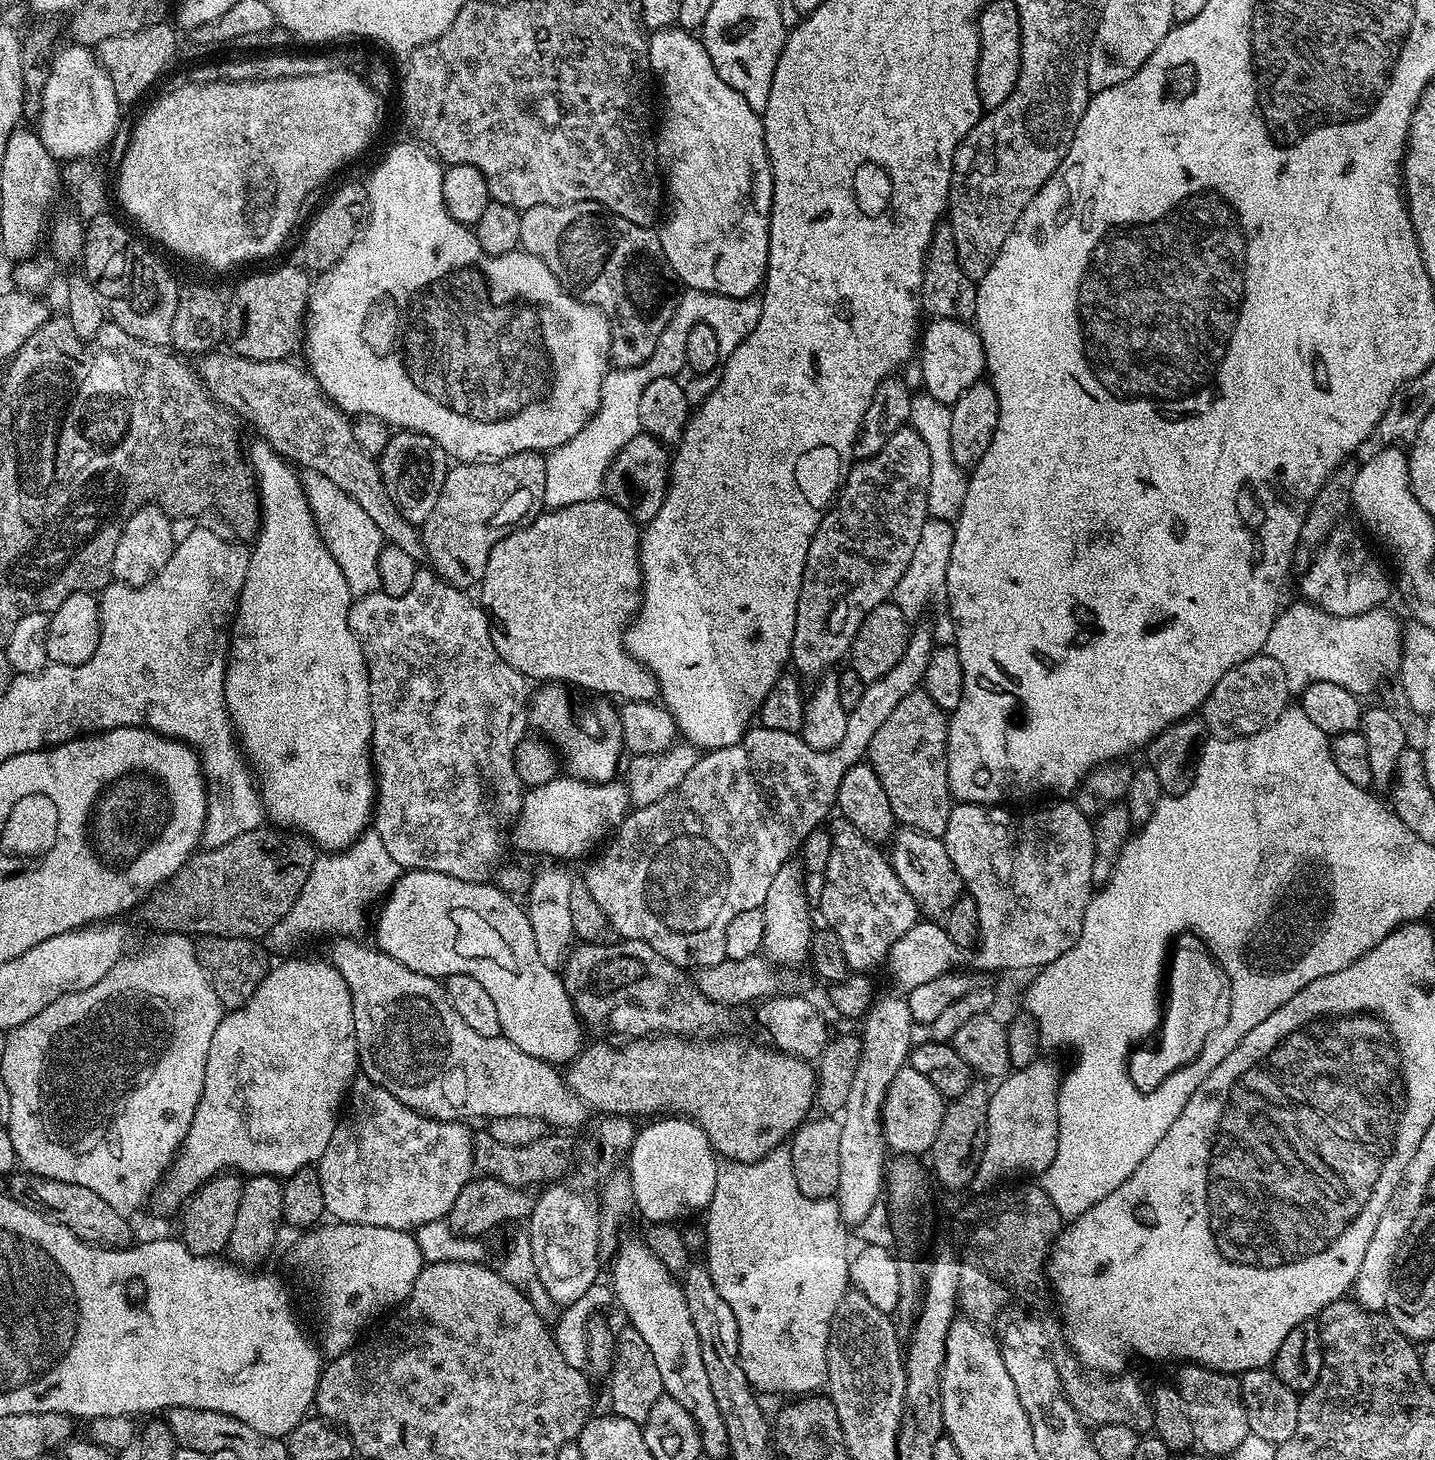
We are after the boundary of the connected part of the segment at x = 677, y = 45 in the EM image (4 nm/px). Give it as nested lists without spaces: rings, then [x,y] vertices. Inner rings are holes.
[[[671,26],[671,27],[668,27],[668,28],[660,28],[660,29],[658,29],[658,30],[656,30],[656,31],[653,31],[653,32],[652,32],[652,33],[651,33],[651,35],[649,35],[649,38],[648,38],[648,66],[649,66],[649,69],[650,69],[650,72],[651,72],[651,75],[652,75],[652,76],[653,76],[653,77],[655,77],[655,79],[656,79],[656,76],[657,76],[657,78],[658,78],[658,79],[660,79],[660,88],[661,88],[661,90],[662,90],[662,91],[664,91],[664,121],[662,121],[662,122],[661,122],[661,124],[660,124],[660,121],[659,121],[659,124],[658,124],[658,131],[657,131],[657,132],[656,132],[656,133],[655,133],[655,136],[654,136],[654,139],[655,139],[655,141],[656,141],[656,159],[657,159],[657,161],[658,161],[658,164],[659,164],[659,167],[660,167],[660,168],[661,168],[661,169],[664,169],[664,170],[666,170],[666,196],[667,196],[667,199],[668,199],[668,196],[669,196],[669,198],[670,198],[670,199],[672,199],[672,209],[670,209],[670,210],[669,210],[669,212],[668,212],[668,221],[666,221],[666,222],[665,222],[665,224],[664,224],[664,225],[662,225],[662,224],[663,224],[663,223],[661,223],[661,224],[660,224],[660,225],[659,225],[659,228],[658,228],[658,235],[659,235],[659,238],[660,238],[660,241],[661,241],[661,242],[662,242],[662,250],[663,250],[663,251],[664,251],[664,253],[665,253],[665,254],[666,254],[666,258],[667,258],[667,259],[668,259],[668,261],[669,261],[669,262],[670,262],[670,266],[671,266],[671,267],[672,267],[672,268],[673,268],[673,270],[675,270],[675,271],[676,271],[676,278],[677,278],[677,281],[679,281],[679,283],[680,283],[680,284],[681,284],[681,285],[683,285],[683,287],[684,287],[684,288],[685,288],[685,289],[690,289],[690,288],[693,288],[693,289],[694,289],[694,290],[702,290],[702,291],[703,291],[703,292],[713,292],[713,293],[714,293],[714,294],[718,294],[718,295],[719,295],[719,296],[733,296],[733,297],[734,297],[734,298],[742,298],[742,297],[743,297],[743,296],[751,296],[751,295],[753,295],[753,293],[755,293],[755,292],[756,292],[756,291],[757,291],[757,289],[759,289],[759,288],[760,288],[760,287],[761,287],[761,285],[763,285],[763,283],[764,283],[764,276],[765,276],[765,274],[766,274],[766,273],[768,273],[768,243],[769,243],[769,242],[770,242],[770,222],[769,222],[769,221],[768,221],[768,220],[769,220],[769,218],[770,218],[770,217],[772,217],[772,167],[771,167],[771,166],[770,166],[770,162],[769,162],[769,161],[768,161],[768,151],[767,151],[767,150],[766,150],[766,146],[765,146],[765,145],[764,145],[764,121],[763,121],[763,119],[762,119],[762,116],[761,116],[761,113],[758,113],[758,112],[755,112],[755,111],[754,111],[754,110],[750,110],[750,102],[746,102],[746,98],[742,98],[742,94],[738,94],[738,90],[734,90],[734,89],[733,89],[733,88],[731,88],[731,87],[730,87],[730,86],[726,86],[726,82],[722,82],[722,78],[718,78],[718,74],[717,74],[717,73],[716,73],[716,71],[715,71],[715,70],[714,70],[714,62],[710,62],[710,54],[706,54],[706,50],[705,50],[705,49],[704,49],[704,41],[703,41],[703,39],[701,39],[701,37],[700,37],[700,36],[699,36],[699,35],[696,35],[696,34],[693,34],[693,33],[692,33],[692,32],[691,32],[691,31],[689,31],[689,29],[686,29],[686,28],[681,28],[681,27],[679,27],[679,26]]]

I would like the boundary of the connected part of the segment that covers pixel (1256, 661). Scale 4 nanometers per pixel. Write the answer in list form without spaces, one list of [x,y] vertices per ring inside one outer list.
[[[1265,654],[1250,658],[1222,674],[1218,686],[1204,700],[1202,715],[1209,733],[1218,740],[1258,734],[1278,718],[1290,704],[1290,693],[1281,663]]]

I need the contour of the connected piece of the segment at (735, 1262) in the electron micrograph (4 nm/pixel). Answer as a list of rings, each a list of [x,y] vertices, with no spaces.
[[[787,1147],[775,1148],[761,1160],[743,1164],[737,1160],[730,1160],[719,1165],[714,1196],[710,1200],[705,1218],[702,1221],[704,1239],[706,1241],[706,1263],[710,1270],[710,1278],[714,1278],[714,1286],[718,1286],[718,1294],[726,1298],[730,1310],[734,1310],[734,1318],[738,1322],[738,1338],[740,1339],[740,1365],[746,1374],[748,1383],[753,1389],[764,1392],[796,1392],[792,1394],[812,1394],[825,1387],[828,1378],[828,1335],[834,1318],[834,1310],[838,1310],[838,1302],[850,1290],[848,1266],[850,1251],[848,1252],[848,1232],[835,1199],[806,1198],[802,1190],[798,1190],[798,1182],[794,1182],[792,1163]]]

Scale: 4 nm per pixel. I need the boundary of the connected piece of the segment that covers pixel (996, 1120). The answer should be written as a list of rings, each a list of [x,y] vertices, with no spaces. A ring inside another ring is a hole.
[[[1038,1058],[1030,1066],[1009,1071],[997,1083],[1000,1085],[991,1089],[988,1098],[988,1141],[970,1185],[973,1193],[983,1194],[993,1186],[1016,1182],[1021,1178],[1043,1177],[1050,1162],[1054,1162],[1060,1133],[1058,1094],[1062,1072],[1044,1059]]]

